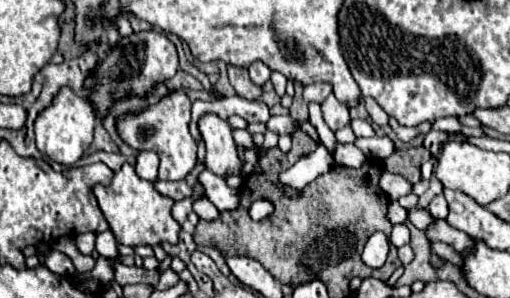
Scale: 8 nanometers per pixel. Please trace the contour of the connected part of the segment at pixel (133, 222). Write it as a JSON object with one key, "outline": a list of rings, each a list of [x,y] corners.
{"outline":[[[125,162],[121,166],[121,170],[115,172],[109,186],[96,184],[93,190],[99,200],[99,208],[105,214],[117,242],[127,244],[127,246],[143,246],[143,244],[157,246],[161,242],[177,244],[177,240],[179,240],[177,234],[179,234],[181,226],[171,216],[173,200],[167,196],[161,196],[153,188],[153,182],[139,178],[135,168],[129,162]]]}

